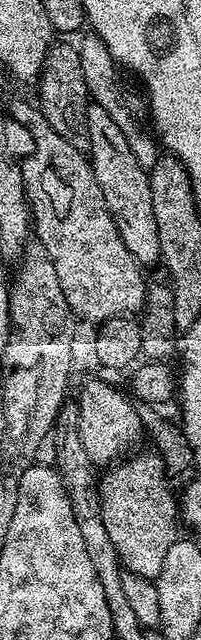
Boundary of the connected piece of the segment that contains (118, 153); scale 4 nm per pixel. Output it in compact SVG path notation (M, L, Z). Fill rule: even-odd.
M91 104L85 115L89 121L87 157L99 184L99 192L103 192L103 200L107 200L107 209L115 220L115 228L123 244L127 244L127 252L131 252L138 264L148 268L161 257L159 228L155 228L155 208L151 208L149 175L139 166L139 161L135 160L134 153L127 146L127 140L106 109Z

